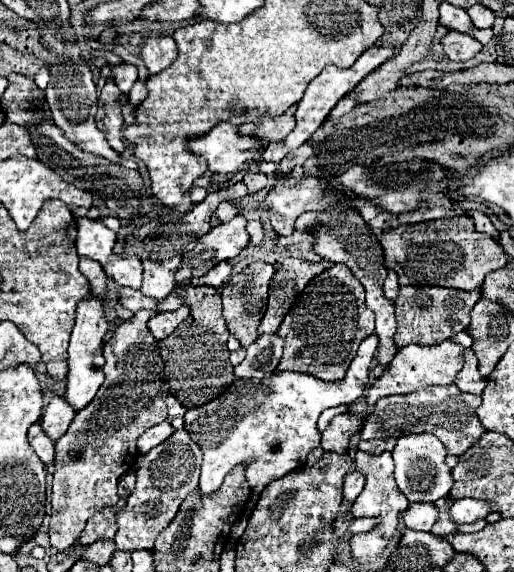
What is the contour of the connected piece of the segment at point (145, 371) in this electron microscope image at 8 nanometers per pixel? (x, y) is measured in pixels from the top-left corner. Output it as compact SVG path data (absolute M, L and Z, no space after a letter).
M139 310L125 320L105 344L105 382L95 398L77 412L69 432L55 442L55 474L51 494L51 546L59 552L69 550L85 522L105 506L119 502L117 482L127 474L139 452L137 438L151 426L167 420L165 398L169 394L165 364L161 360L161 342L147 328L155 312Z

